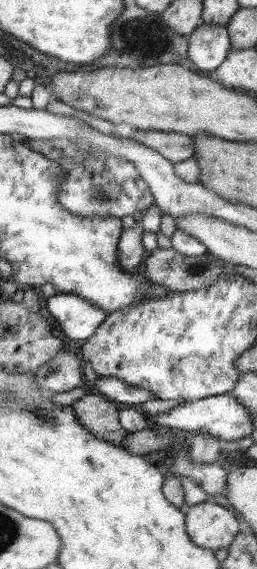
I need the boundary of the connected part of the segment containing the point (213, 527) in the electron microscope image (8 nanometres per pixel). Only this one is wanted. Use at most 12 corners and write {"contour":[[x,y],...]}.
{"contour":[[207,500],[187,507],[185,532],[202,549],[226,549],[239,523]]}

